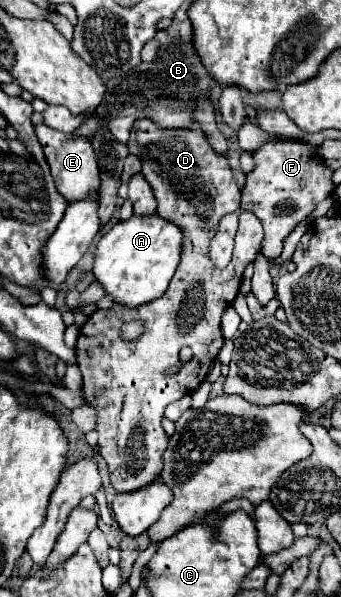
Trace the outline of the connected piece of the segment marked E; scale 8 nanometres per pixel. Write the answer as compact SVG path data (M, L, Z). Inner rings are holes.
M46 124L36 126L36 136L44 148L46 160L52 170L52 178L56 182L56 188L68 202L82 200L88 196L90 190L100 188L100 176L98 176L100 170L98 170L92 142L88 138L78 138L76 134L64 134L64 132L58 132Z

